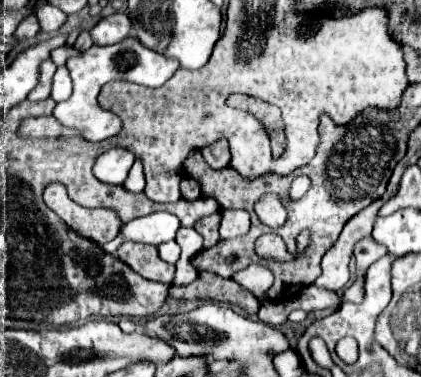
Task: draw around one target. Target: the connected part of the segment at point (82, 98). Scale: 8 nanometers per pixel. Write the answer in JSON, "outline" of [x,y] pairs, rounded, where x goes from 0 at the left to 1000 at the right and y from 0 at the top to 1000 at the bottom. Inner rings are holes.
{"outline":[[[283,109],[283,114],[254,119],[254,125],[221,119],[216,130],[192,141],[192,151],[164,151],[159,183],[173,210],[173,252],[159,268],[135,273],[131,316],[164,342],[183,342],[197,358],[197,369],[207,369],[207,374],[245,374],[245,369],[259,369],[273,353],[283,353],[287,321],[283,321],[283,310],[273,310],[273,300],[235,289],[230,252],[235,252],[240,225],[249,225],[254,215],[283,210],[283,215],[330,220],[344,231],[382,231],[416,199],[416,188],[425,183],[425,162],[387,151],[387,146],[349,130],[335,109]]]}

